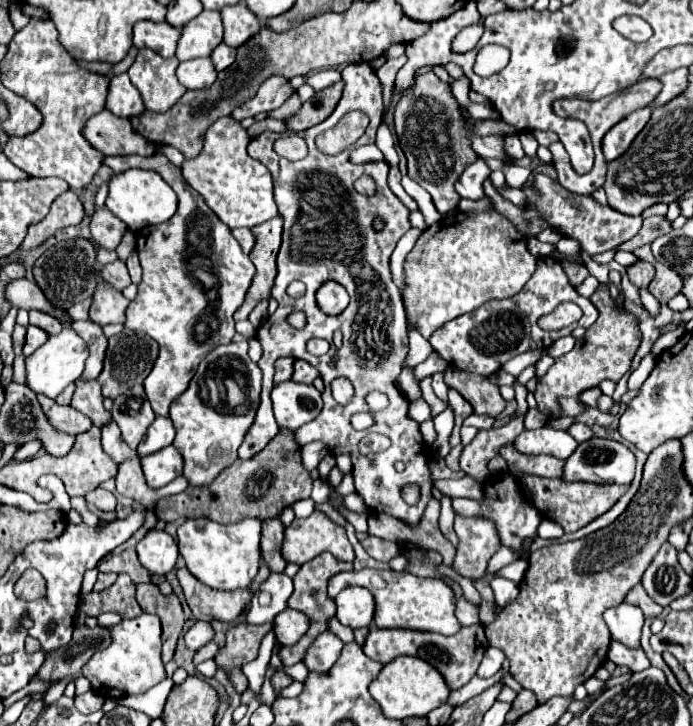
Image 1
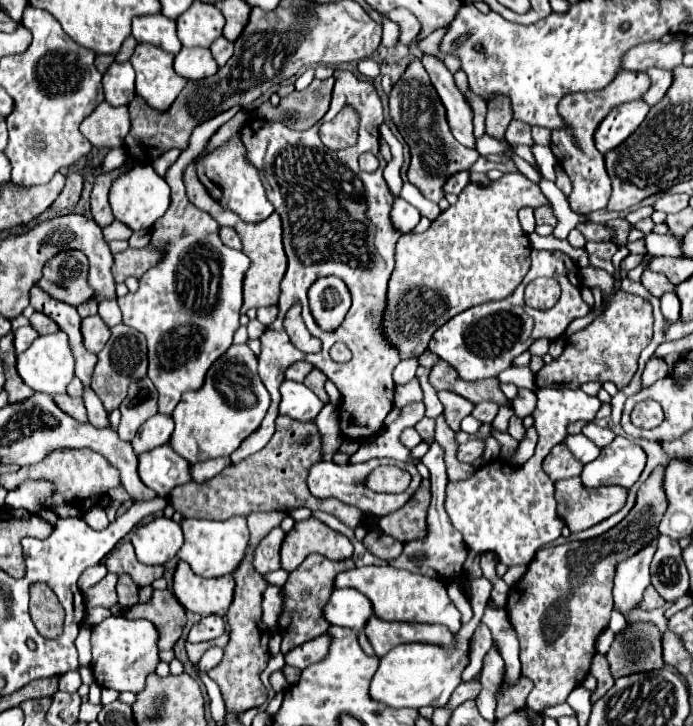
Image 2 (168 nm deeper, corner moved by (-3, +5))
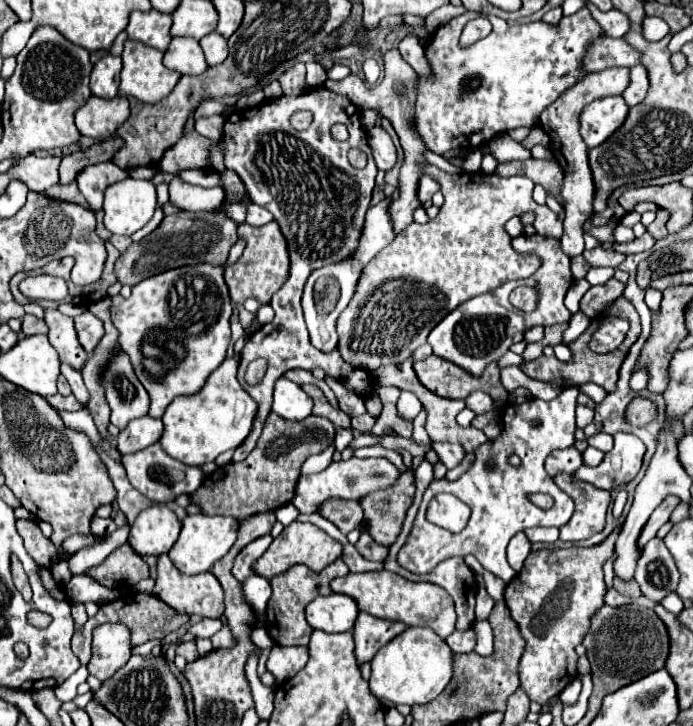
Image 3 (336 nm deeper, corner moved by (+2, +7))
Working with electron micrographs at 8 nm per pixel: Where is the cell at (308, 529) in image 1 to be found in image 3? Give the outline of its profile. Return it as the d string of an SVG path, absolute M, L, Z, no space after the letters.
M293 521L291 525L287 525L279 537L273 539L273 543L269 545L269 549L263 553L261 559L257 559L253 563L253 571L265 579L271 579L273 575L285 573L289 567L293 565L305 565L311 571L319 573L323 571L329 563L333 563L335 559L341 557L341 545L335 539L329 539L329 535L325 535L319 527L313 527L311 523L299 523Z

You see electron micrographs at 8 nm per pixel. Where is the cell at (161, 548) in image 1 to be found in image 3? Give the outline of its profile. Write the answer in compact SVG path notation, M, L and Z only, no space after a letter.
M151 505L143 509L131 525L129 545L139 555L167 553L177 541L181 521L167 505Z

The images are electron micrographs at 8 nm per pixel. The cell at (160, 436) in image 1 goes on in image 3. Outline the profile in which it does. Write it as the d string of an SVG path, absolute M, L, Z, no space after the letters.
M149 415L133 419L125 429L121 429L121 433L117 437L117 451L121 455L137 453L137 451L157 443L161 433L163 433L161 419L153 419Z

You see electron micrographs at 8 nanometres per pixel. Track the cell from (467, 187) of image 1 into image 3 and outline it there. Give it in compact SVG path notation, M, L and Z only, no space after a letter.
M421 177L421 179L419 179L417 199L419 199L423 205L425 205L427 201L431 201L431 195L433 195L435 191L439 191L439 187L437 187L437 183L433 183L433 179L429 179L429 177Z

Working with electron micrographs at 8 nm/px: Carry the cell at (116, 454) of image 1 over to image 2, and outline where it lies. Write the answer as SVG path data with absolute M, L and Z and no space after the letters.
M92 389L84 391L84 403L86 403L86 409L88 409L88 421L98 429L110 429L108 411L104 409L102 401L98 399L98 395Z

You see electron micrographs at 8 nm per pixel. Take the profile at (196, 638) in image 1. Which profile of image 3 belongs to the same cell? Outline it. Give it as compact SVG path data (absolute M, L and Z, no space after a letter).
M203 619L195 625L189 627L189 631L195 635L195 637L213 637L219 629L223 627L221 619Z

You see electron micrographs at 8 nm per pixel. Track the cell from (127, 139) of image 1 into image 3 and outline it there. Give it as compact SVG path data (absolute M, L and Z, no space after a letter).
M91 95L87 103L81 109L77 109L75 125L81 131L81 135L105 139L111 137L127 117L129 117L127 97L101 99L97 95Z

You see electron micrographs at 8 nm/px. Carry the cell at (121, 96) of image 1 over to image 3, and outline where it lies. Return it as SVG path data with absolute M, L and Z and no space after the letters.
M107 53L101 57L91 71L91 93L97 97L111 99L117 95L119 87L119 73L121 73L121 59Z

